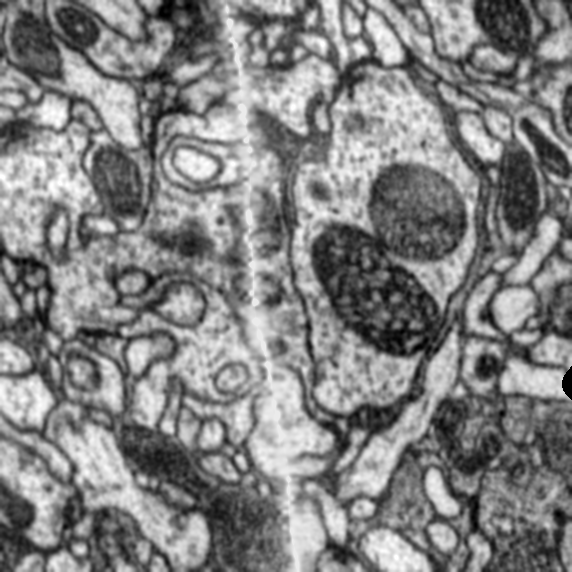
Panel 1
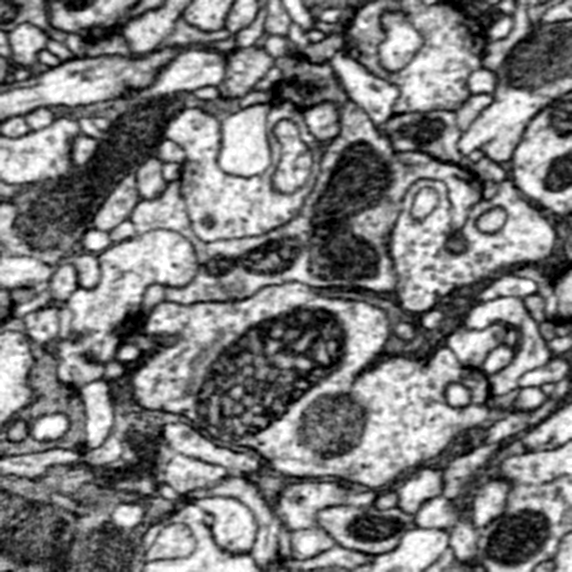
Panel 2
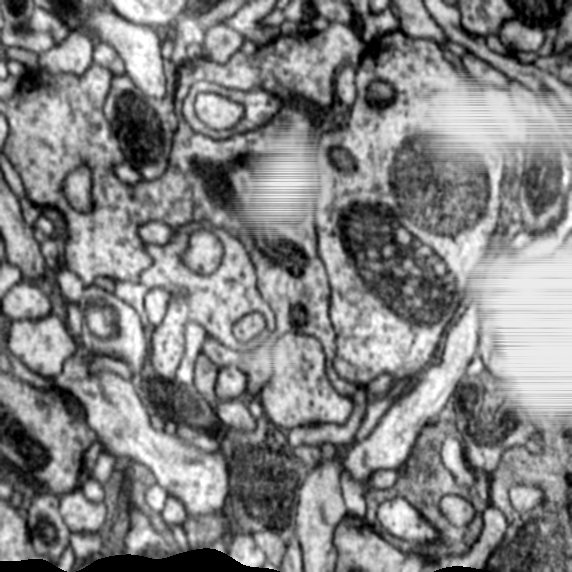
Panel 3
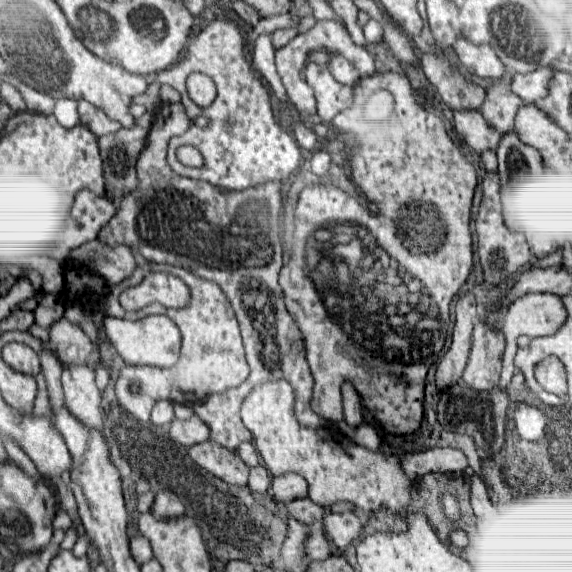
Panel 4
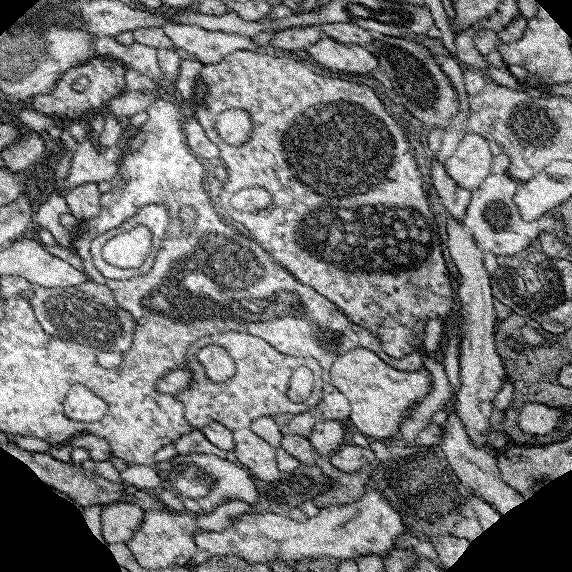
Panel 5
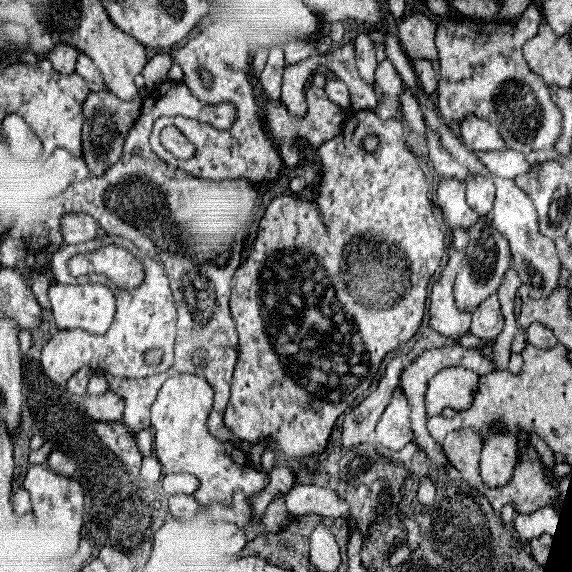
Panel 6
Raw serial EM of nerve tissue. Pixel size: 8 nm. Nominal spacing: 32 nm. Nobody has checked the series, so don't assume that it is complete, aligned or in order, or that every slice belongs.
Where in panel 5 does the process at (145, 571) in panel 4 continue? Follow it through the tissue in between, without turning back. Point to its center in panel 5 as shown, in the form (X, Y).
(371, 566)

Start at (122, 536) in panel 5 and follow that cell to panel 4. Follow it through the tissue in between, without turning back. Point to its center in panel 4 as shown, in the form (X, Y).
(18, 357)

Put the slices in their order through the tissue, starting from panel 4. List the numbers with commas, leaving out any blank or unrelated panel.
4, 2, 6, 1, 3, 5

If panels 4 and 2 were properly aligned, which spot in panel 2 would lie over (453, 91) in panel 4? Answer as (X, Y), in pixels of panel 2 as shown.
(465, 470)

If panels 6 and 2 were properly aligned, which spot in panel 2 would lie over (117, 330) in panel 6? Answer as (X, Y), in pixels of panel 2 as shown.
(228, 181)

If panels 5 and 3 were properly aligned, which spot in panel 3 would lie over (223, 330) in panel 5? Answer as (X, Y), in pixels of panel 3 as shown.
(231, 234)

